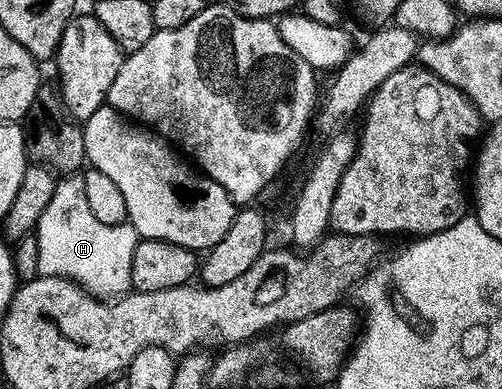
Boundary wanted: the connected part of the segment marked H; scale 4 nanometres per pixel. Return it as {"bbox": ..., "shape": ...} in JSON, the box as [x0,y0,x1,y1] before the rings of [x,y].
{"bbox":[36,175,138,299],"shape":[[[81,175],[57,182],[52,199],[40,215],[36,236],[41,276],[66,277],[99,299],[117,299],[130,289],[132,251],[138,246],[138,233],[129,223],[109,225],[92,215],[88,199],[84,199]]]}

